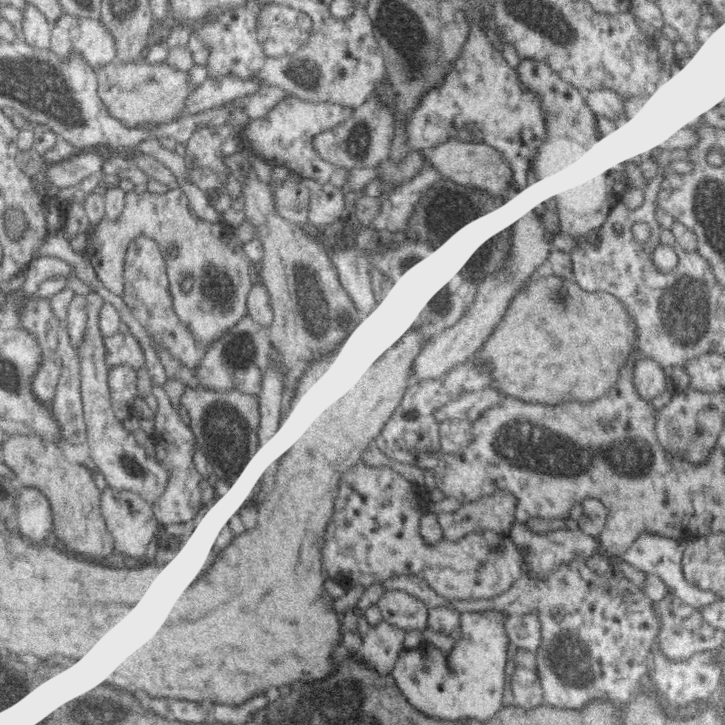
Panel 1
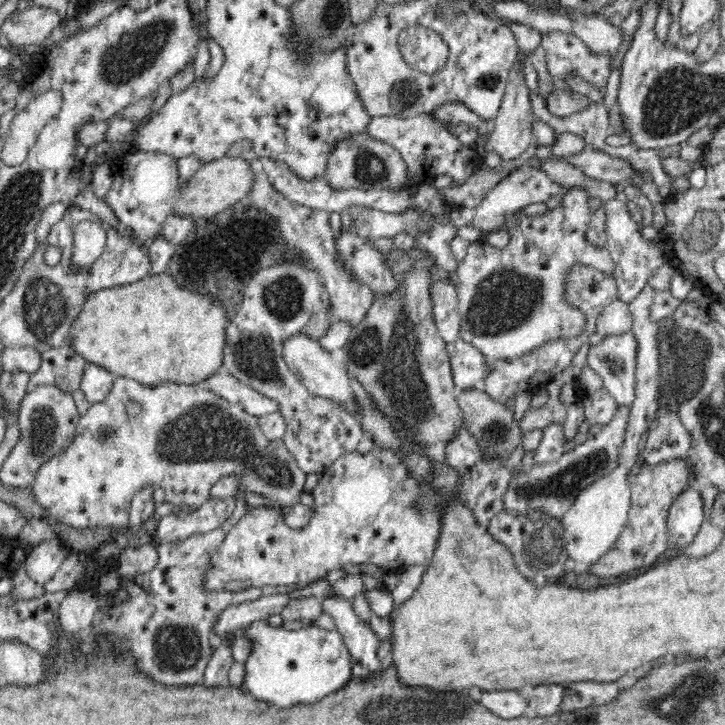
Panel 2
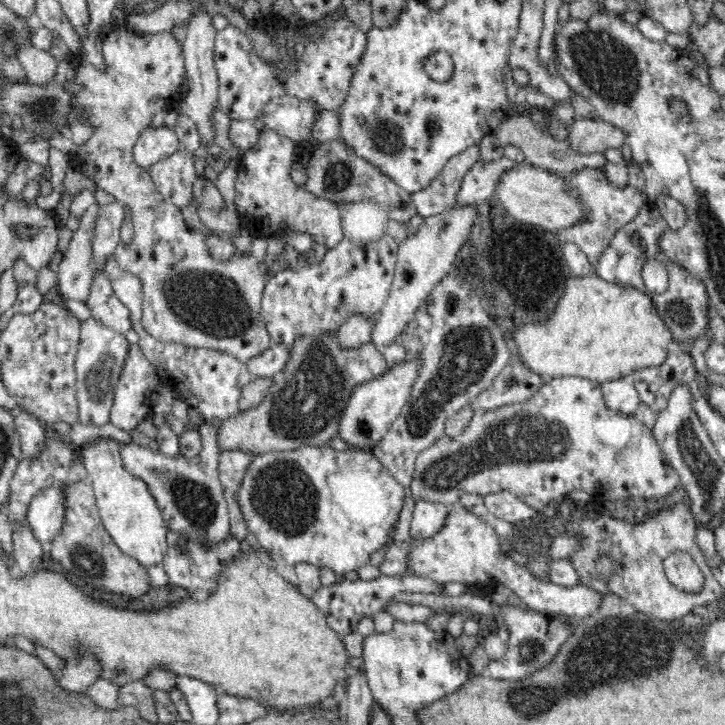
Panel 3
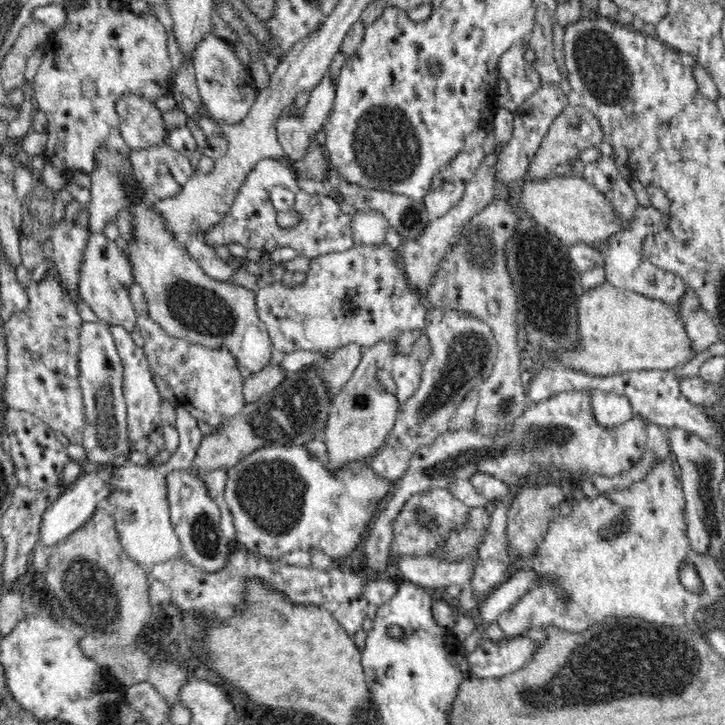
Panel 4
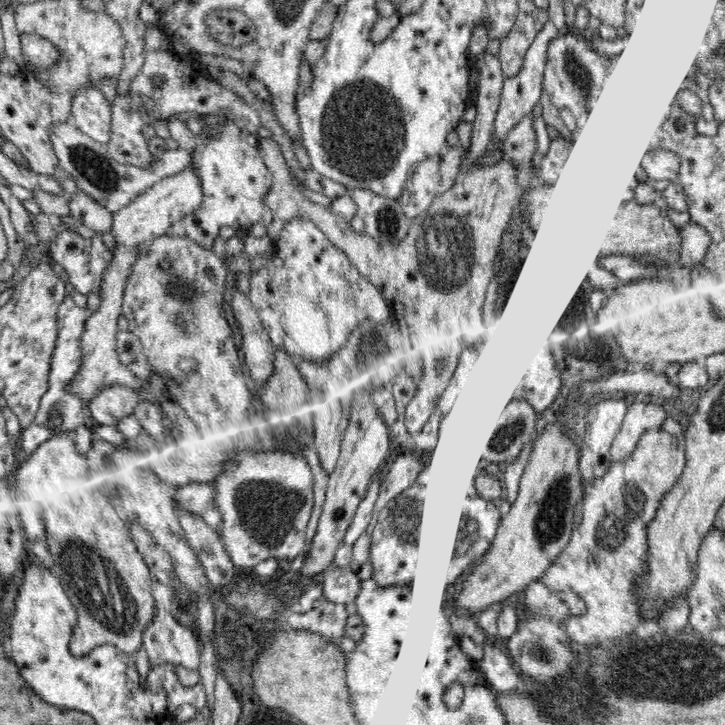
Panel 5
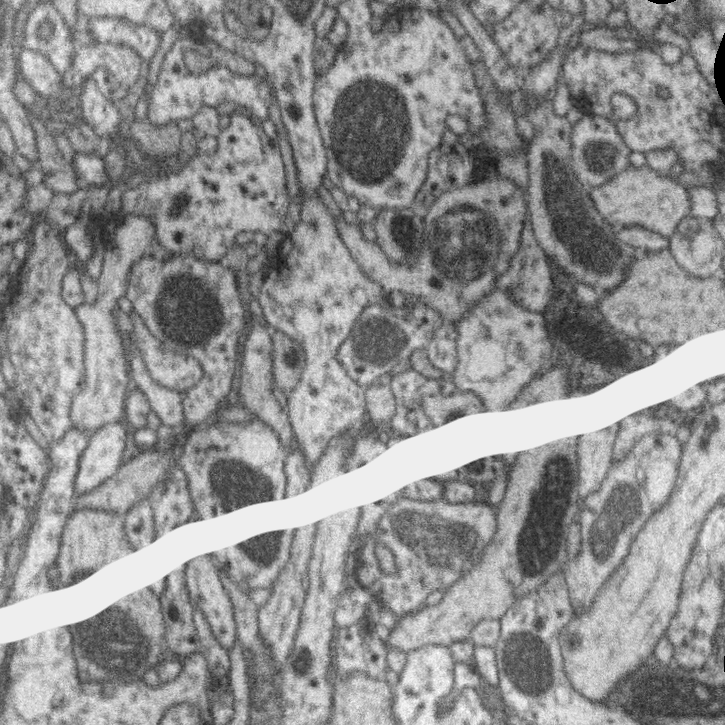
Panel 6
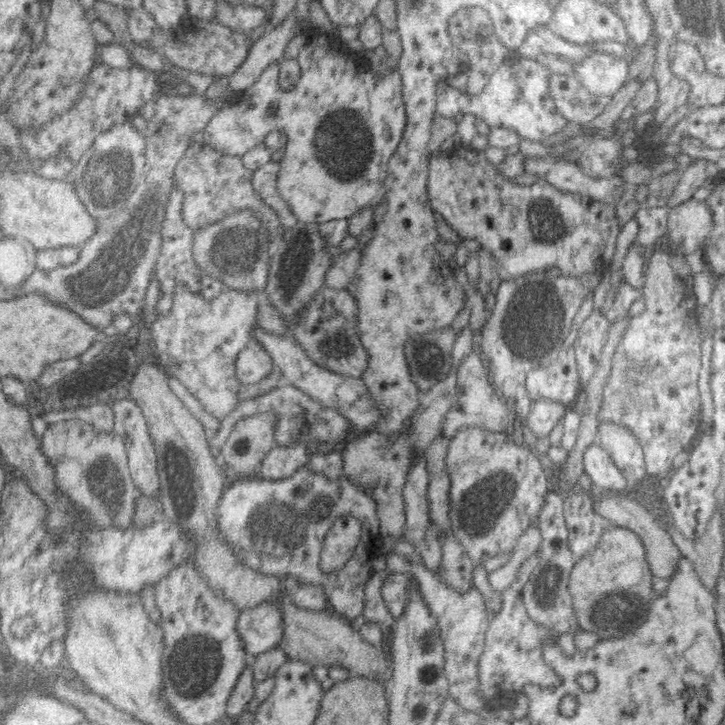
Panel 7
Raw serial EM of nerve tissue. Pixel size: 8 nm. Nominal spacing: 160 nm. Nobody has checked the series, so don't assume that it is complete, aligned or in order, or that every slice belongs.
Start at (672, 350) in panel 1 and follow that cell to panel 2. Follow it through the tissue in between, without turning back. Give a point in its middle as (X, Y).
(46, 300)

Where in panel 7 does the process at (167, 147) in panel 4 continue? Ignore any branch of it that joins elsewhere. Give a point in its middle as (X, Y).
(518, 99)

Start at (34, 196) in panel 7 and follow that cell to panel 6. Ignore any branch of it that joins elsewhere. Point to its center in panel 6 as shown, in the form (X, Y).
(639, 197)

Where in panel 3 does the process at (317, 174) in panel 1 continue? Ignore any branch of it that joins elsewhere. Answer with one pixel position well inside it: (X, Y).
(268, 204)

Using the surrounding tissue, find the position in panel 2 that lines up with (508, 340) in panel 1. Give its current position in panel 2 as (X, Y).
(224, 332)

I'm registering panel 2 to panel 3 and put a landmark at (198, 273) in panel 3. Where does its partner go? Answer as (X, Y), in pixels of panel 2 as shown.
(526, 273)

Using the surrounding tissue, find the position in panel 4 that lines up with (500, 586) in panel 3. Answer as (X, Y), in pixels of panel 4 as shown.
(502, 581)

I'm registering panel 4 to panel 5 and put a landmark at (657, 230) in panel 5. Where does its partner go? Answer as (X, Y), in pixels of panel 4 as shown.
(642, 222)

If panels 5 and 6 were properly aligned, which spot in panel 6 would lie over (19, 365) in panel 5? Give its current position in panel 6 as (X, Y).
(36, 360)

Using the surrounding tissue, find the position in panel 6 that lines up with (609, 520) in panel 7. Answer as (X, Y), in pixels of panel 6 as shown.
(106, 504)

